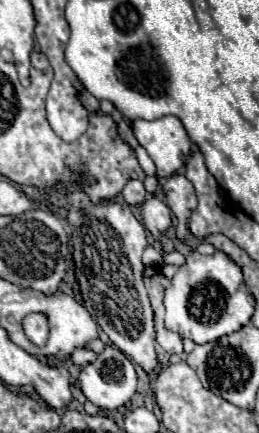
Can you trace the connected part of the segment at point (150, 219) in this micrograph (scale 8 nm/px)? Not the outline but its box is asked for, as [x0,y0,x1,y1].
[142,196,172,236]

